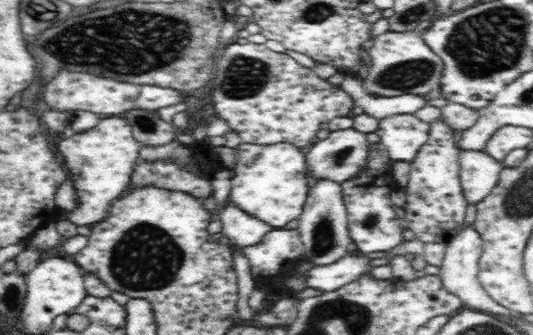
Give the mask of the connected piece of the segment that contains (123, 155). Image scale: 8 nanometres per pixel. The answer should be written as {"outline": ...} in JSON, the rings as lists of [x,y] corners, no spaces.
{"outline":[[[101,116],[99,123],[87,133],[69,133],[68,137],[55,144],[54,149],[61,153],[75,173],[75,185],[81,195],[81,207],[75,213],[69,213],[69,219],[77,225],[97,223],[107,217],[112,202],[128,187],[132,167],[139,159],[143,143],[133,136],[133,128],[127,118],[119,116]]]}

